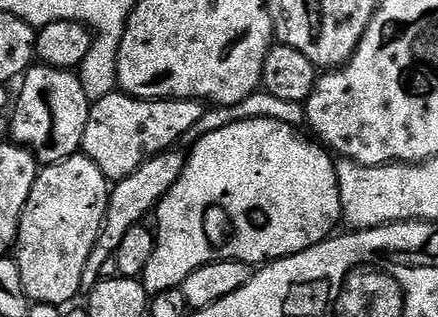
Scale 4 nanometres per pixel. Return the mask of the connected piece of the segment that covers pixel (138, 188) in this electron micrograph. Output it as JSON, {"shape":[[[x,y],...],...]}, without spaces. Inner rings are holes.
{"shape":[[[175,149],[161,152],[152,158],[145,160],[139,169],[126,178],[118,180],[110,190],[107,213],[105,214],[104,225],[101,227],[100,235],[96,239],[96,245],[87,259],[86,268],[83,269],[83,278],[80,282],[82,294],[88,293],[95,287],[98,281],[104,276],[105,267],[112,262],[113,255],[119,249],[124,234],[133,227],[138,226],[148,212],[149,214],[161,202],[161,199],[170,191],[172,185],[178,180],[185,168],[186,156]]]}

